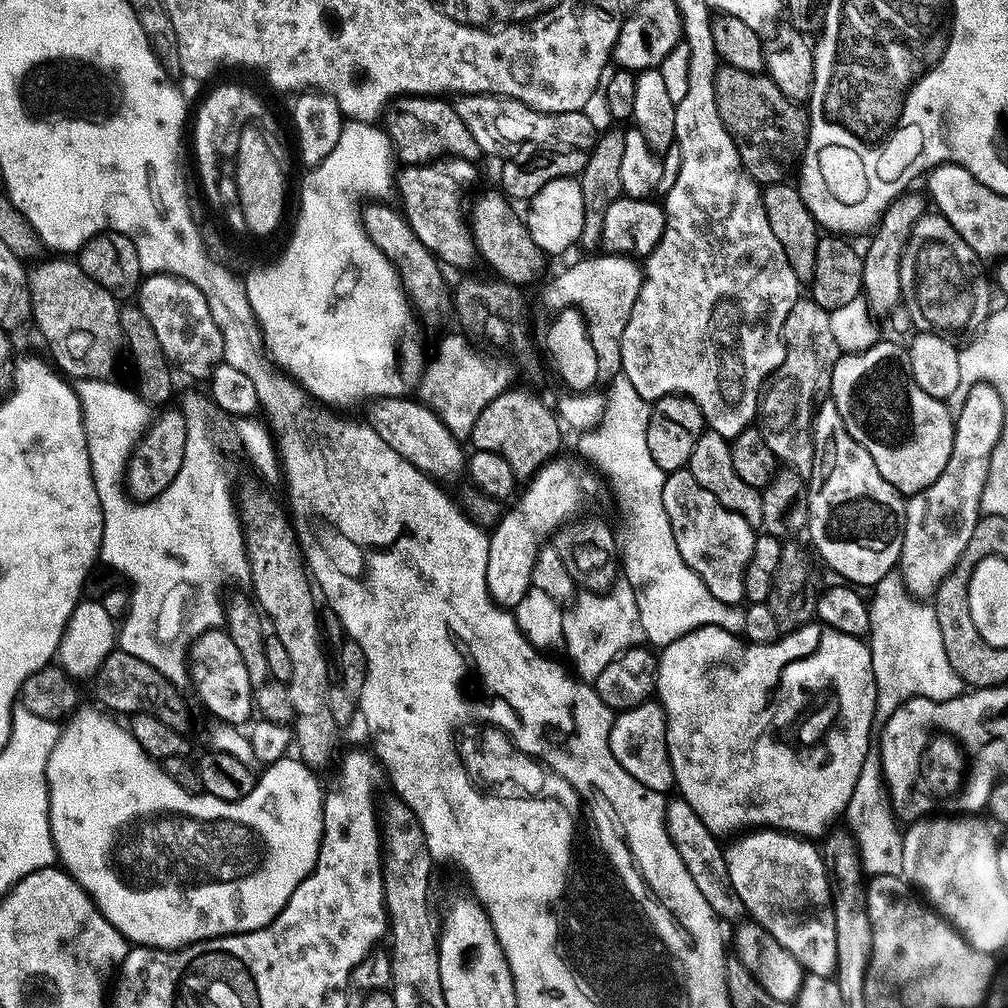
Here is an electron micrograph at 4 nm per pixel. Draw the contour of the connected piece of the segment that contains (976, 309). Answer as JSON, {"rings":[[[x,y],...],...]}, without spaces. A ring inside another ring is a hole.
{"rings":[[[939,214],[931,215],[920,216],[914,220],[908,233],[908,241],[904,244],[901,271],[906,274],[912,272],[915,284],[901,283],[902,306],[906,310],[910,310],[912,327],[917,333],[934,332],[947,338],[957,338],[956,336],[962,335],[963,332],[975,334],[980,331],[986,318],[994,310],[994,303],[992,304],[994,288],[990,283],[989,273],[988,276],[984,273],[984,268],[980,265],[983,264],[981,257],[977,256],[974,250],[970,250],[970,246],[966,246],[966,242],[958,234],[958,230],[954,230],[954,226],[950,226],[946,217]]]}

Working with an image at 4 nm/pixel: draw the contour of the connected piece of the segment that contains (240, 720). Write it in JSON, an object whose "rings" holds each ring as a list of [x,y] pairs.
{"rings":[[[212,629],[200,636],[188,651],[188,663],[191,687],[196,687],[196,696],[208,707],[209,714],[216,716],[212,718],[233,726],[247,725],[253,719],[254,691],[250,686],[249,671],[242,660],[241,651],[234,646],[227,631]]]}

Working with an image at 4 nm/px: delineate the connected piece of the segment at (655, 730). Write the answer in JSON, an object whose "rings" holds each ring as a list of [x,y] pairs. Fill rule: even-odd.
{"rings":[[[645,702],[633,708],[623,709],[613,719],[608,749],[621,763],[622,769],[642,786],[663,794],[673,791],[676,779],[666,746],[666,718],[659,703]]]}

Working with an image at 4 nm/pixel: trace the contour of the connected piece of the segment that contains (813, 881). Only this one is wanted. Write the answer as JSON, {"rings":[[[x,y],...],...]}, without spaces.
{"rings":[[[748,830],[736,838],[732,845],[724,848],[724,861],[730,882],[738,898],[742,898],[745,913],[770,934],[774,934],[774,938],[778,938],[778,942],[782,942],[782,946],[790,950],[794,958],[798,958],[807,975],[832,976],[835,973],[837,953],[832,913],[832,885],[821,849],[811,839],[801,838],[783,830]]]}

